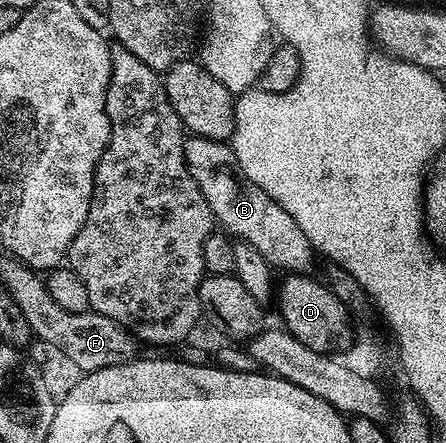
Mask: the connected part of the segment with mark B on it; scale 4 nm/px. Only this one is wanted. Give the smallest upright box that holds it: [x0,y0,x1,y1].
[184,135,314,274]

